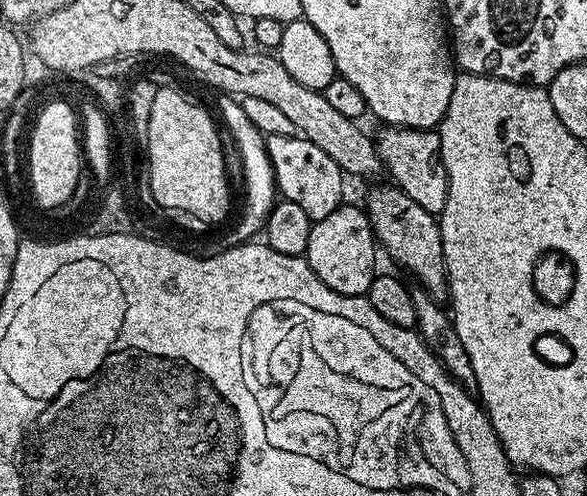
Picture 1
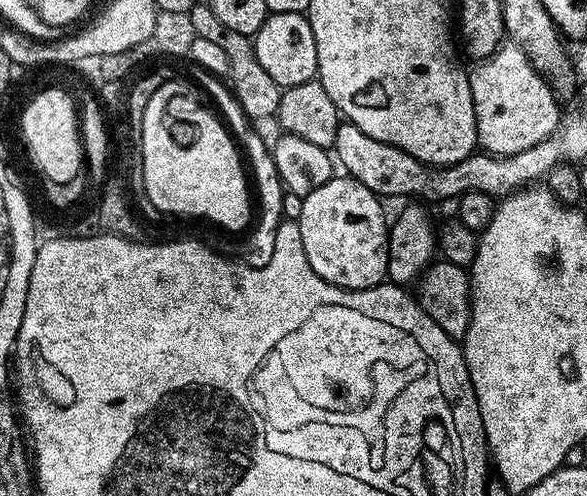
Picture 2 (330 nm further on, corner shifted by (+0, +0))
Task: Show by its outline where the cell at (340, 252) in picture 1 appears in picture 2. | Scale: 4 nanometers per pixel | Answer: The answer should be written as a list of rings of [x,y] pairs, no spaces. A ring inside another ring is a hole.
[[[336,174],[330,182],[326,182],[326,186],[318,186],[318,190],[314,190],[309,196],[302,199],[302,214],[298,221],[300,225],[300,233],[302,234],[302,246],[306,250],[306,258],[310,262],[310,266],[314,270],[314,274],[318,274],[326,282],[330,282],[339,288],[372,288],[374,285],[381,283],[388,275],[388,229],[390,227],[389,217],[384,217],[384,208],[381,197],[375,194],[366,186],[362,186],[362,182],[353,180],[347,174]]]

